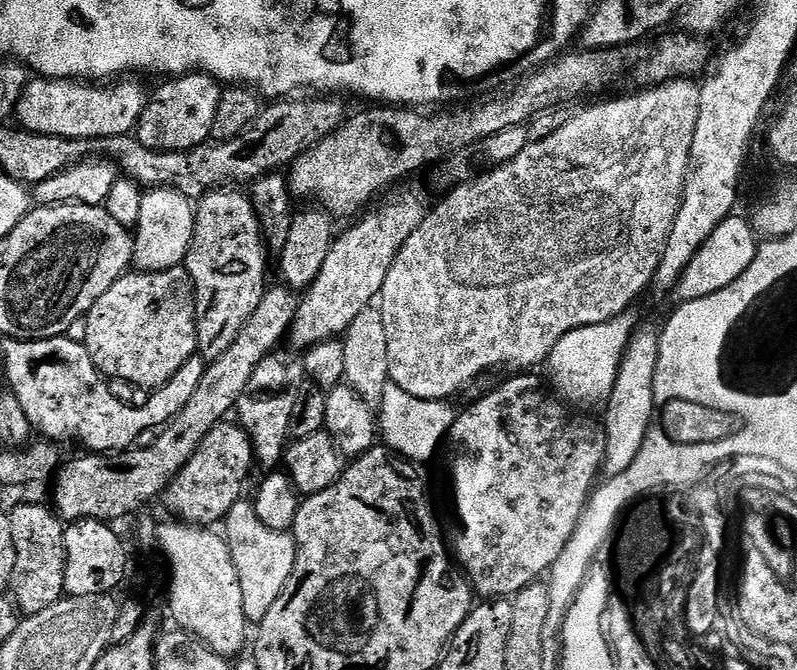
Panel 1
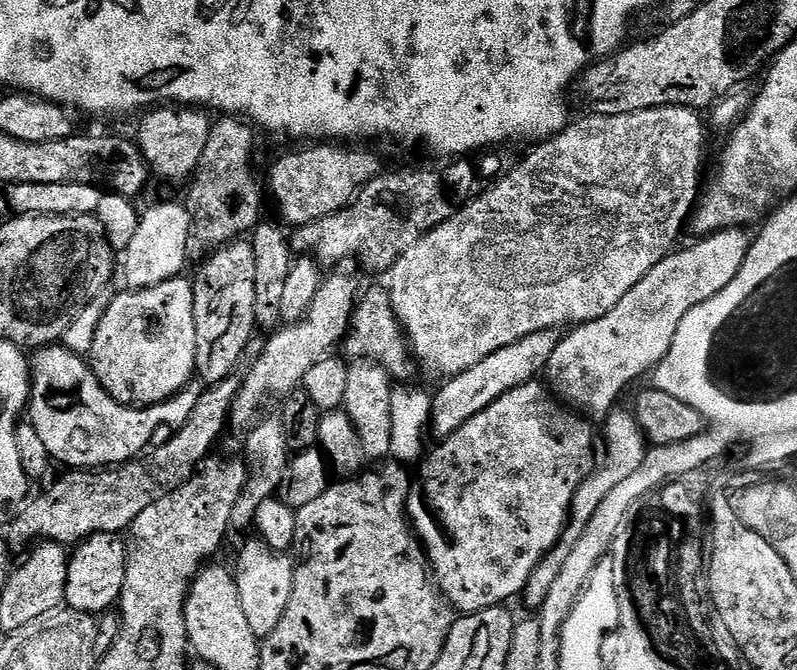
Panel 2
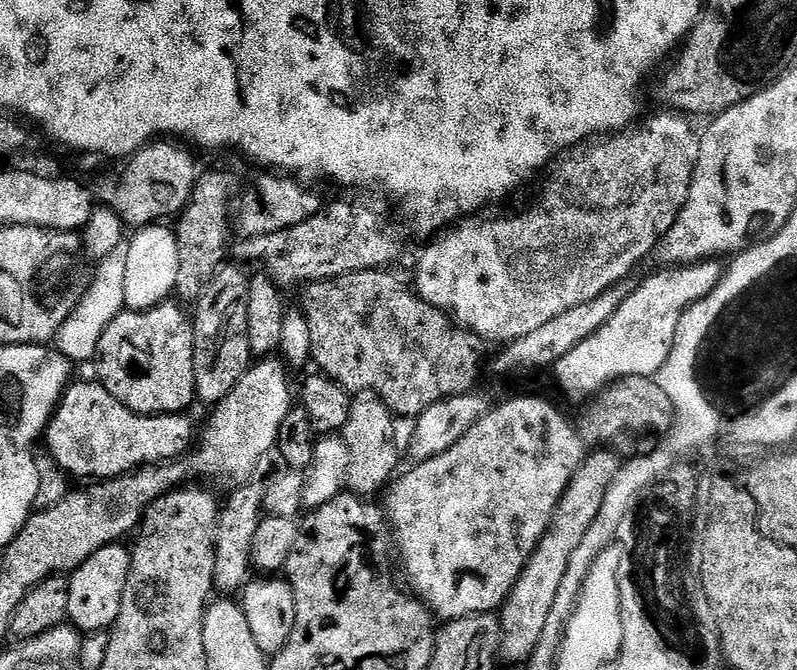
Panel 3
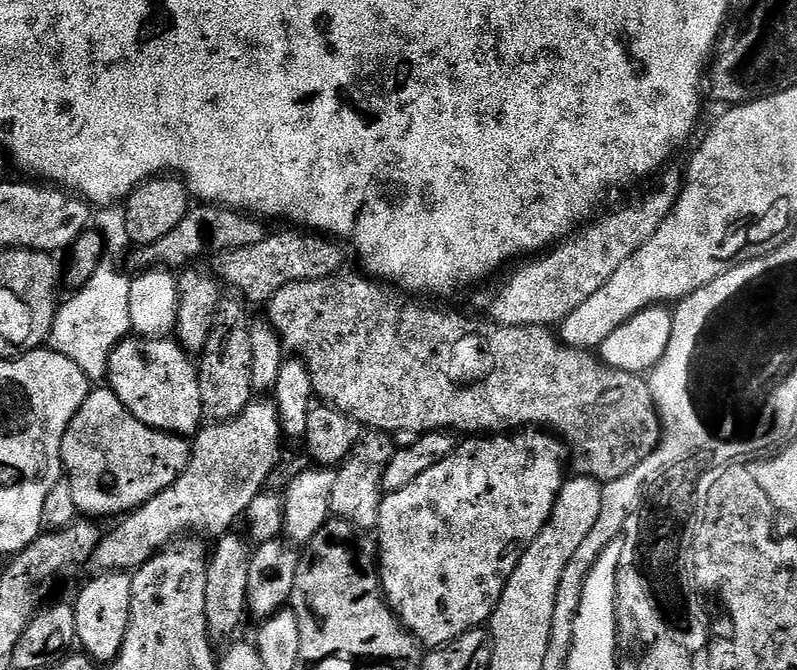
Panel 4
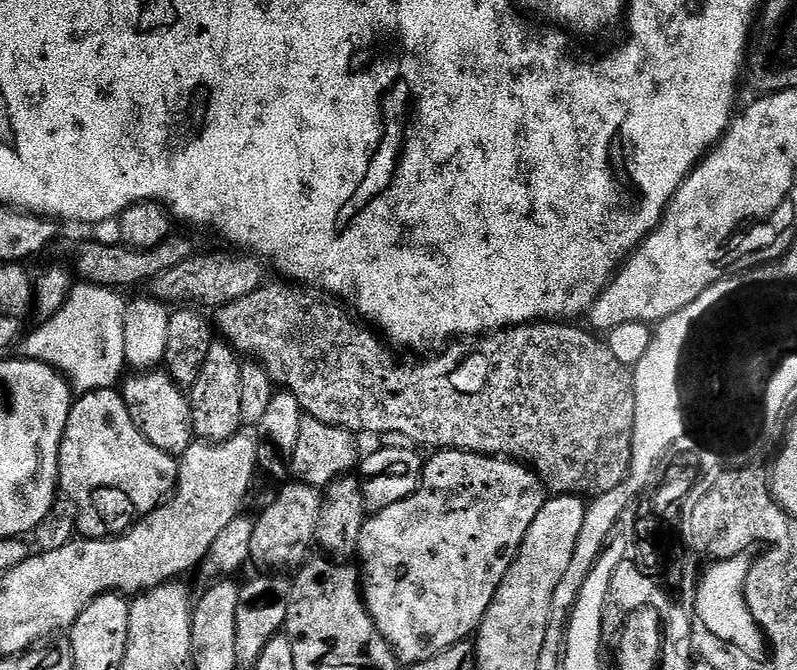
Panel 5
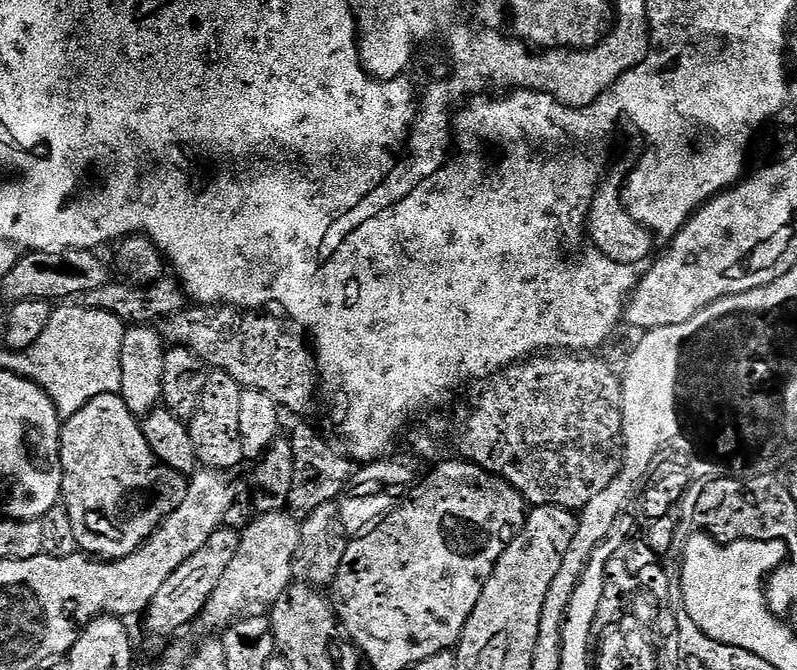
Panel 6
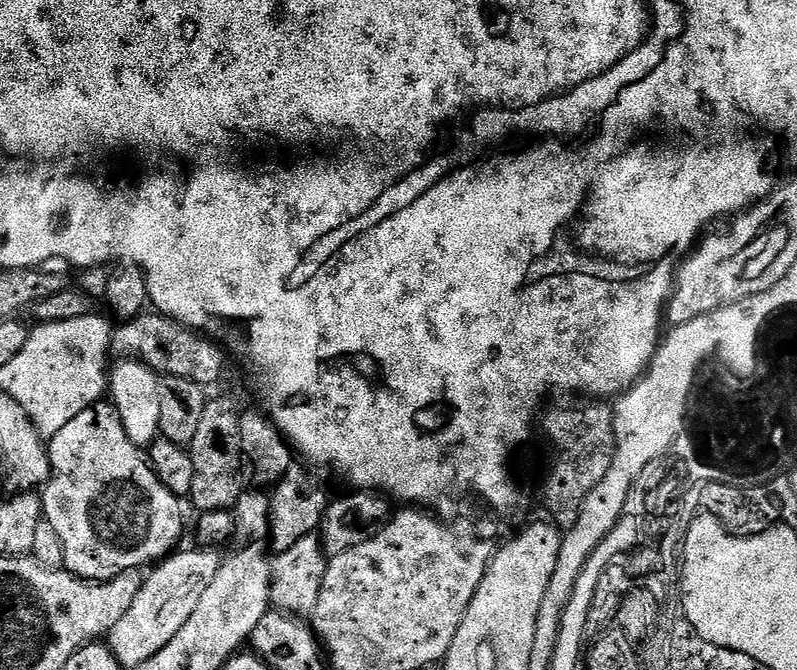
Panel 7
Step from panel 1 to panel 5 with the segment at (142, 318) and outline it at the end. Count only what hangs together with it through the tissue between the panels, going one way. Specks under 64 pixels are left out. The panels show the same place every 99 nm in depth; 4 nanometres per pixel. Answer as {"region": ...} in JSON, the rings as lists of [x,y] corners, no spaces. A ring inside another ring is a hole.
{"region":[[[164,370],[141,371],[139,374],[129,375],[123,384],[122,395],[126,410],[130,412],[130,418],[136,429],[151,444],[158,446],[158,450],[177,458],[183,456],[185,450],[194,443],[194,433],[192,406],[182,388]]]}

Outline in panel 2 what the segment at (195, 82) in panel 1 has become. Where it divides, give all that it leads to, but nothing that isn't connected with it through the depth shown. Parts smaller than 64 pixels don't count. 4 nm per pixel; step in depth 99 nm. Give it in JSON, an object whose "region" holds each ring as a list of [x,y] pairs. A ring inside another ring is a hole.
{"region":[[[156,106],[139,117],[140,152],[155,175],[157,172],[164,180],[187,181],[199,169],[213,125],[208,116],[207,111],[195,106]]]}

